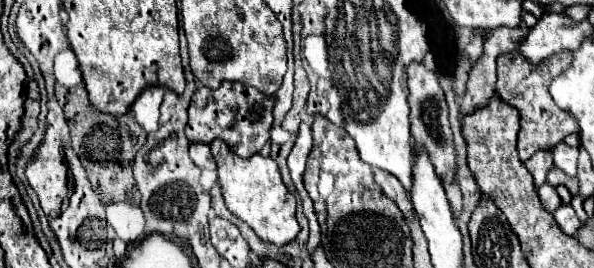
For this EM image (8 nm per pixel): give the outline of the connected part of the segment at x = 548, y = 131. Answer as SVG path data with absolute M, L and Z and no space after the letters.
M560 50L558 54L546 58L546 62L542 62L538 66L530 66L530 62L526 62L526 58L522 58L522 54L518 54L518 52L500 54L496 60L496 66L498 66L496 96L500 100L504 100L506 104L514 106L522 116L520 118L522 128L518 134L518 152L520 152L522 162L526 162L538 150L552 150L568 134L578 134L576 118L568 110L558 108L548 92L550 82L562 70L566 70L570 66L570 62L572 62L572 52L568 52L568 50Z

